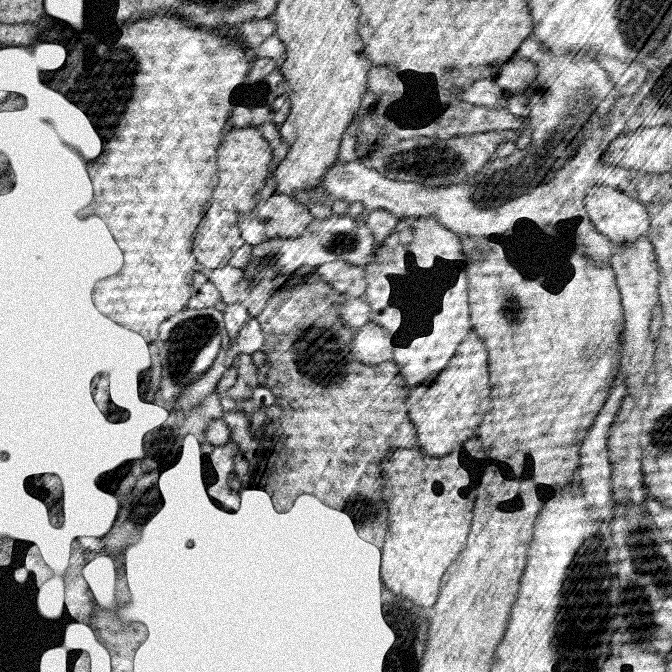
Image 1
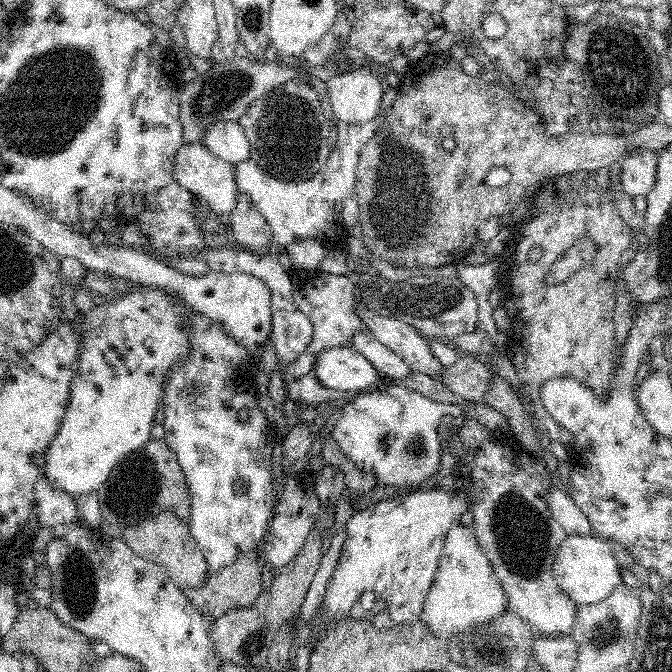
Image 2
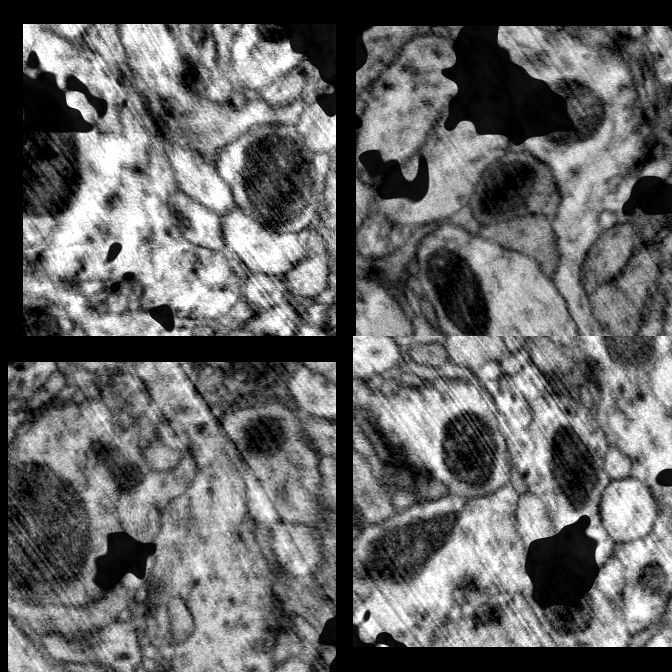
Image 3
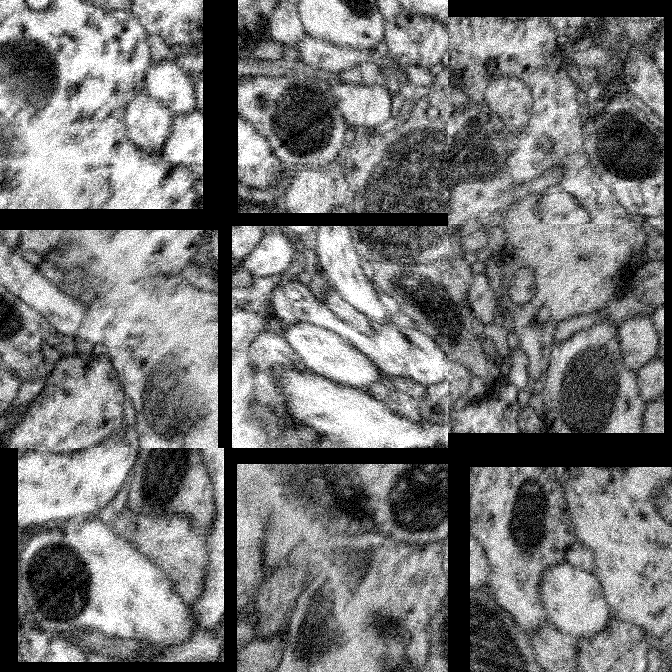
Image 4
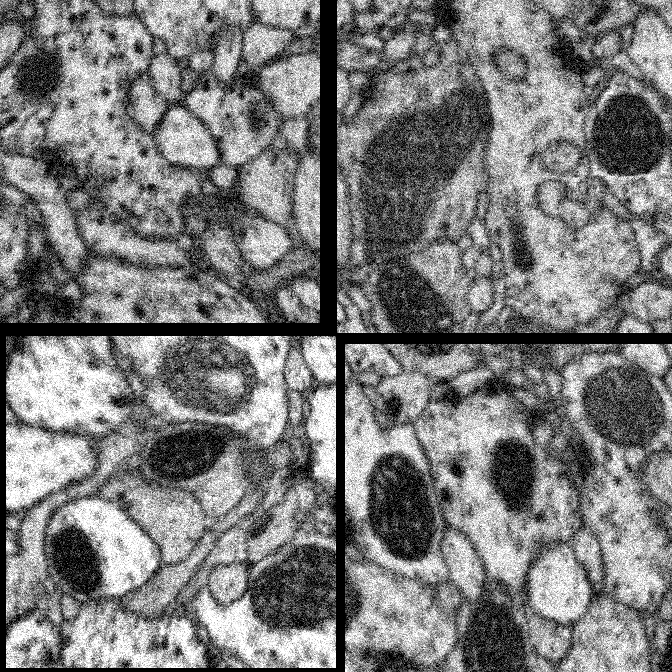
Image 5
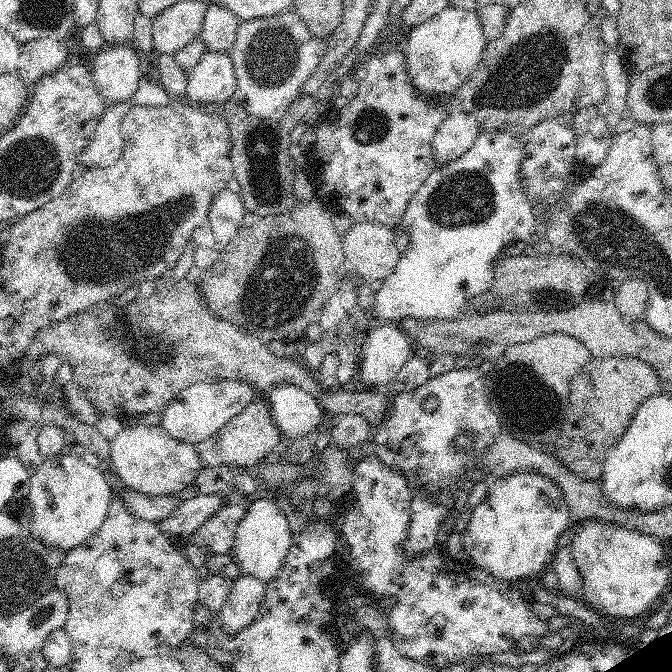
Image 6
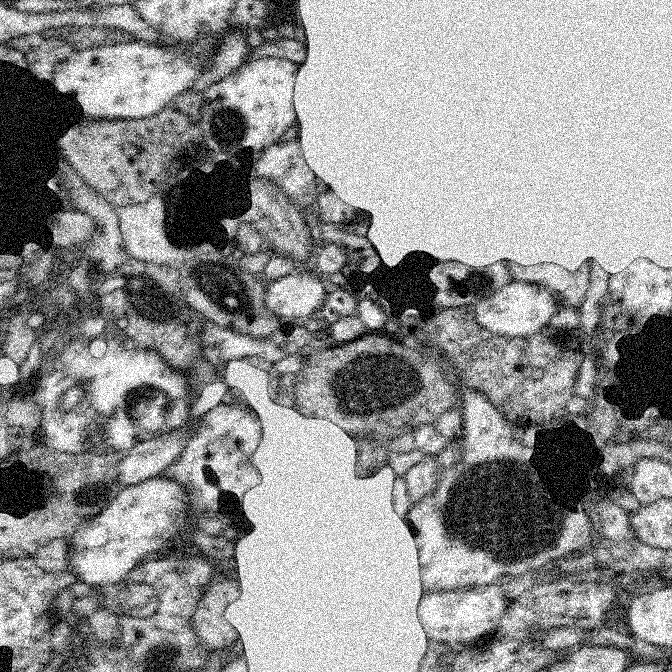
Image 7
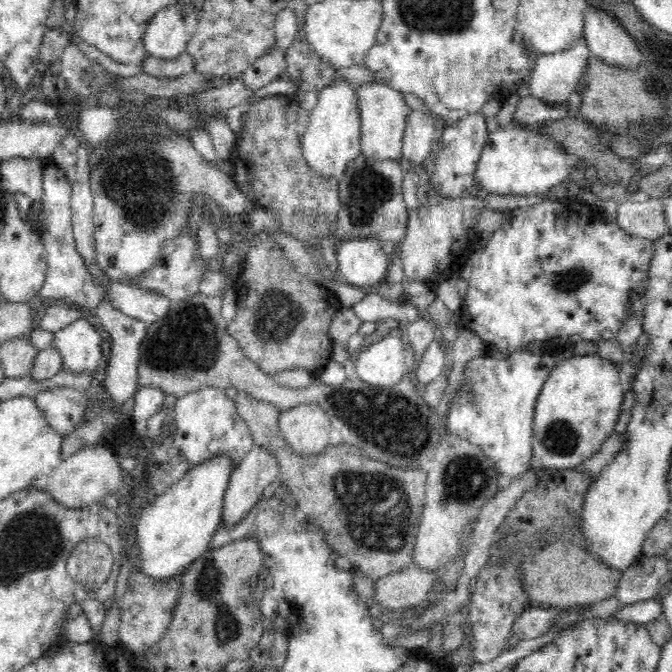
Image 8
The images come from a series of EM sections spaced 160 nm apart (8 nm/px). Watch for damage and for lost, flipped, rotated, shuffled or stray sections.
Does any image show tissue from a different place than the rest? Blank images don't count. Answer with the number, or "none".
1

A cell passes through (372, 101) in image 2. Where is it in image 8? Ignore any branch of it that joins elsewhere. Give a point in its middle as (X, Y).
(382, 109)

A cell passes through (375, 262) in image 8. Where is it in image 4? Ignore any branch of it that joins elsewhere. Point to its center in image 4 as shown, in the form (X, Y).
(277, 251)

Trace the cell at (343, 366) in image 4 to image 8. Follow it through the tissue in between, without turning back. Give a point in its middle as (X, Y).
(381, 365)

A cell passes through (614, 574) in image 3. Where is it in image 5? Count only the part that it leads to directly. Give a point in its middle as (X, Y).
(553, 641)

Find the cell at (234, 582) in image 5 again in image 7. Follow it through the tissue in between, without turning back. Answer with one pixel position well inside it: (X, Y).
(71, 226)

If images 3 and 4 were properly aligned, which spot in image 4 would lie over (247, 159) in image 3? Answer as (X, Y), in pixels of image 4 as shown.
(280, 87)

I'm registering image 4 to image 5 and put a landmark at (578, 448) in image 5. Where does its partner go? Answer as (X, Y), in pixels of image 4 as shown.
(570, 471)

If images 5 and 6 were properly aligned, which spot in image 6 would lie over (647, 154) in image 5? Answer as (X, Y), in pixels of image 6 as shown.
(33, 144)

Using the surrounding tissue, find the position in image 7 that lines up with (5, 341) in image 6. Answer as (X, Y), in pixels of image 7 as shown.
(629, 458)

